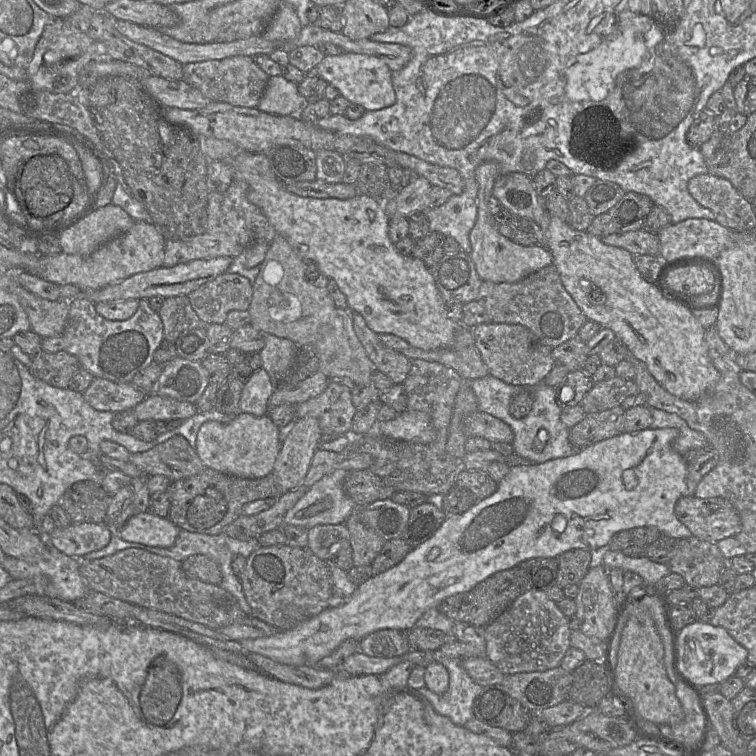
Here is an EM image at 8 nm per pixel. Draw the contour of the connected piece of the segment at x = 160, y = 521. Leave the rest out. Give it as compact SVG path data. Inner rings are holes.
M148 511L134 514L118 532L118 536L133 543L167 548L174 545L180 529L168 518L161 518Z

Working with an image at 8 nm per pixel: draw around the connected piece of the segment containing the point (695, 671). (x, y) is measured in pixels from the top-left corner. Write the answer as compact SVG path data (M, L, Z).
M698 620L678 631L677 650L680 674L689 681L703 686L721 684L734 675L736 669L746 662L748 657L748 650L725 628Z

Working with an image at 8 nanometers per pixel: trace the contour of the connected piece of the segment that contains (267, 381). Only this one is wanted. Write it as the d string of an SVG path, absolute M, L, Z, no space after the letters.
M262 367L254 371L250 379L243 384L239 410L258 417L266 415L273 390L274 384L268 373Z

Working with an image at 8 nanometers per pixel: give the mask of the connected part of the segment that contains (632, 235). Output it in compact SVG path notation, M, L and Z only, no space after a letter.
M644 229L629 231L623 234L611 234L602 238L603 243L623 248L632 255L659 256L660 241L657 233Z

